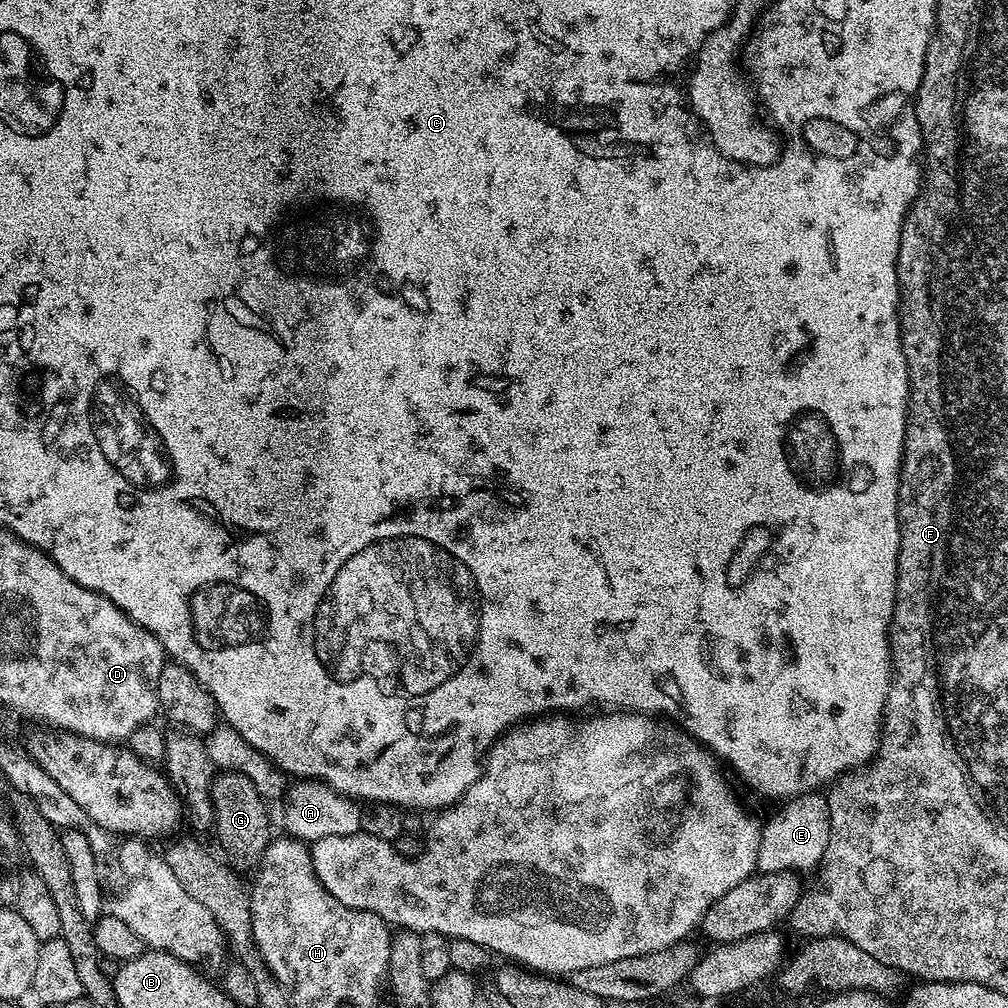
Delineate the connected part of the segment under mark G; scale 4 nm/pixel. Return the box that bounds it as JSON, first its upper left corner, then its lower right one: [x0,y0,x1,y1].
[211,774,268,869]

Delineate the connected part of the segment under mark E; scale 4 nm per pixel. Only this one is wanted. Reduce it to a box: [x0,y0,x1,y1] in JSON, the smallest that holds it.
[757,792,832,872]

